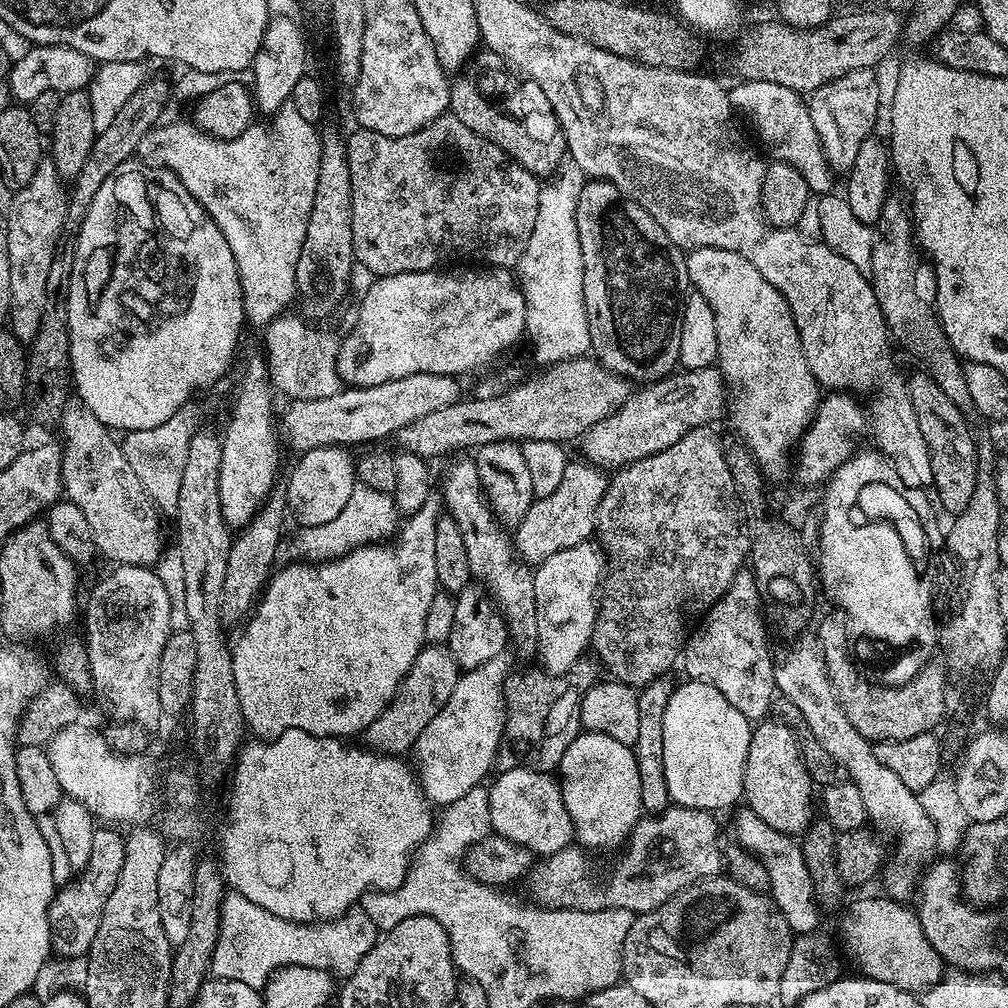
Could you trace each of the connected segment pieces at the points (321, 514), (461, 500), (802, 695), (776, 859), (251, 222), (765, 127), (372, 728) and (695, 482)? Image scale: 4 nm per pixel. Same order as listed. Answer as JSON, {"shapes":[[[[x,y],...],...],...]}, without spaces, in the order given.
{"shapes":[[[[343,447],[315,448],[303,453],[288,476],[288,510],[300,528],[322,526],[332,521],[346,507],[357,486],[356,460],[348,457]]],[[[464,454],[448,468],[444,476],[442,504],[447,515],[458,522],[458,530],[466,545],[466,558],[470,562],[473,581],[483,587],[494,601],[499,613],[504,617],[508,635],[514,641],[517,657],[528,660],[537,655],[538,614],[534,602],[533,569],[516,555],[516,546],[509,529],[497,520],[488,504],[488,495],[484,492],[482,478],[478,478],[475,459]]],[[[809,638],[794,645],[781,660],[779,657],[775,661],[775,666],[777,693],[785,696],[800,711],[799,719],[810,726],[822,750],[826,750],[834,762],[846,766],[850,783],[858,786],[862,802],[866,802],[871,827],[885,837],[896,839],[896,849],[893,852],[891,849],[882,869],[883,891],[894,900],[911,901],[911,896],[913,899],[917,895],[926,869],[938,856],[935,826],[919,802],[917,793],[911,792],[888,767],[882,766],[882,762],[878,762],[878,754],[874,754],[872,749],[873,741],[850,726],[850,718],[846,718],[846,710],[842,710],[828,677],[824,652],[815,639]]],[[[747,806],[741,808],[741,812],[736,816],[735,843],[741,844],[747,852],[758,857],[762,866],[766,866],[772,883],[770,889],[772,901],[788,919],[793,933],[817,931],[821,927],[819,924],[822,909],[816,902],[812,875],[810,870],[806,870],[806,858],[802,854],[799,843],[793,837],[766,826],[766,822],[762,822],[762,818],[758,818],[758,814],[754,814],[751,808]]],[[[290,102],[275,113],[273,120],[276,121],[272,124],[272,132],[253,126],[238,134],[238,138],[229,140],[211,136],[192,122],[164,122],[149,130],[135,153],[141,161],[156,168],[167,168],[176,175],[222,230],[226,242],[230,242],[230,250],[238,266],[245,317],[259,326],[268,325],[276,316],[289,311],[293,307],[292,299],[297,299],[296,263],[306,234],[306,222],[310,218],[314,190],[318,186],[320,165],[320,132],[317,125],[301,118]]],[[[741,79],[736,83],[738,84],[728,88],[728,97],[733,109],[741,117],[744,115],[748,119],[749,126],[764,143],[763,151],[769,157],[772,155],[773,161],[794,166],[794,170],[798,170],[798,174],[806,178],[809,193],[831,193],[834,188],[832,165],[828,163],[822,150],[818,130],[814,130],[814,121],[810,119],[807,99],[801,93],[790,90],[789,87],[778,86],[775,82]]],[[[428,644],[421,648],[414,666],[410,666],[406,678],[400,684],[400,689],[396,691],[395,698],[384,707],[382,714],[378,714],[378,718],[374,718],[374,722],[370,722],[366,730],[367,747],[374,752],[383,752],[385,756],[403,757],[404,752],[411,753],[422,730],[426,730],[434,714],[438,714],[438,710],[446,706],[454,686],[458,686],[461,674],[462,669],[458,661],[452,657],[447,647]]],[[[711,427],[690,430],[686,434],[682,434],[682,438],[678,438],[678,442],[674,442],[674,446],[666,446],[666,450],[662,450],[650,458],[642,458],[638,462],[629,464],[627,468],[619,469],[609,479],[606,494],[598,506],[595,535],[598,537],[598,543],[606,557],[608,569],[602,581],[602,595],[598,600],[596,625],[590,648],[593,653],[596,651],[595,659],[607,671],[609,668],[612,671],[609,673],[622,684],[643,686],[654,682],[654,678],[669,675],[673,671],[672,663],[675,660],[677,663],[682,652],[682,645],[686,640],[686,635],[684,636],[684,603],[692,599],[708,600],[707,602],[719,600],[749,559],[752,550],[752,534],[749,521],[746,519],[746,508],[739,494],[736,493],[730,466],[726,466],[724,444],[712,431]]]]}

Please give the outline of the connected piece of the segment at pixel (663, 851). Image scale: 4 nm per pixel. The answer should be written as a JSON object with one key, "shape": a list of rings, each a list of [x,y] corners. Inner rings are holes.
{"shape":[[[669,806],[665,812],[645,815],[634,826],[632,835],[623,845],[624,853],[617,858],[616,865],[613,866],[605,884],[600,881],[600,876],[588,857],[591,855],[579,846],[569,846],[537,859],[533,868],[524,877],[522,888],[528,891],[527,899],[541,908],[573,908],[583,912],[621,908],[634,914],[652,912],[679,892],[685,892],[691,884],[721,875],[726,861],[722,851],[722,839],[720,840],[720,824],[716,818],[713,813],[706,810]]]}

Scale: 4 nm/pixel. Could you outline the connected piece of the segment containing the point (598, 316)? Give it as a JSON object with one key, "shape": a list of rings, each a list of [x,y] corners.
{"shape":[[[589,179],[584,185],[582,194],[576,200],[576,221],[578,222],[578,242],[582,250],[582,294],[584,295],[584,305],[586,306],[586,318],[590,326],[590,349],[591,355],[600,361],[604,368],[609,368],[616,376],[623,376],[629,382],[644,380],[640,382],[655,382],[671,376],[674,369],[680,363],[680,347],[682,346],[682,310],[684,301],[690,292],[688,282],[688,261],[685,249],[678,247],[675,242],[668,237],[666,230],[638,206],[638,202],[631,200],[629,196],[624,196],[618,186],[614,186],[608,180]]]}

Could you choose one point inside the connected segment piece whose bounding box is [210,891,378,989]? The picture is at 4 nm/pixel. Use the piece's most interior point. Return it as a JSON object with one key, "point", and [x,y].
{"point":[253,945]}

